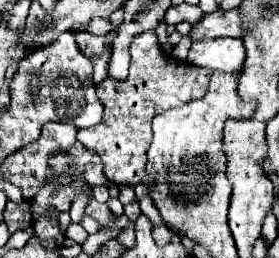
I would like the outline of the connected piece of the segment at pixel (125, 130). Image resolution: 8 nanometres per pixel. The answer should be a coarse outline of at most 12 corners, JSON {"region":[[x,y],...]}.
{"region":[[142,32],[130,76],[96,86],[104,118],[78,130],[110,182],[154,184],[152,118],[208,90],[206,68]]}

